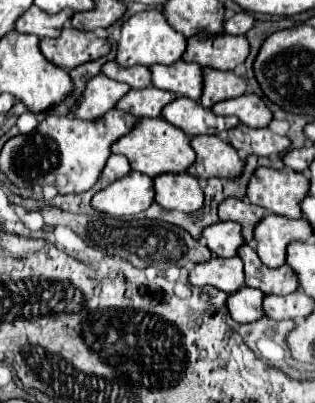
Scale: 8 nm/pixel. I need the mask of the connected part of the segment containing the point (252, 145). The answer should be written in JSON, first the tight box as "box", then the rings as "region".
{"box":[227,124,291,156],"region":[[[237,124],[235,128],[231,128],[227,132],[227,142],[241,154],[257,154],[257,156],[281,154],[289,150],[291,144],[287,136],[279,136],[269,128],[249,128],[245,124]]]}

